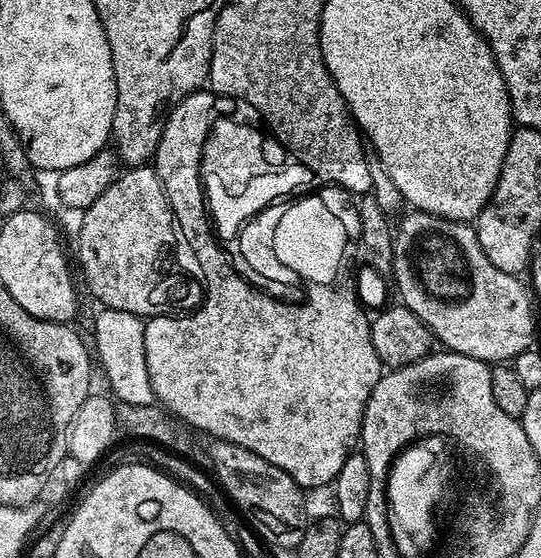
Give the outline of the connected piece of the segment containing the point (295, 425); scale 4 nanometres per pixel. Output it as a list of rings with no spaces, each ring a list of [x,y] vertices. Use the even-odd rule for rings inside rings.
[[[200,89],[186,95],[175,108],[167,113],[167,119],[163,123],[161,141],[155,150],[155,158],[153,160],[155,172],[165,189],[165,197],[171,206],[178,234],[181,236],[182,242],[183,239],[187,242],[187,247],[191,250],[191,255],[195,258],[196,265],[199,266],[200,273],[198,272],[198,274],[205,284],[205,294],[203,302],[190,313],[156,315],[146,320],[145,365],[149,365],[149,381],[153,385],[153,393],[156,400],[166,410],[170,411],[176,419],[183,420],[188,427],[196,432],[202,433],[204,431],[205,434],[211,435],[207,437],[224,439],[233,445],[244,447],[253,453],[257,453],[257,457],[265,457],[265,461],[277,465],[277,469],[289,473],[289,477],[293,477],[293,481],[299,487],[304,489],[325,487],[334,484],[337,473],[341,473],[341,465],[345,465],[345,461],[356,450],[357,444],[361,439],[363,414],[367,408],[367,402],[377,385],[377,381],[384,374],[385,368],[379,362],[377,349],[373,349],[371,319],[354,290],[348,289],[348,291],[342,291],[339,285],[312,286],[310,288],[311,292],[308,293],[307,300],[304,303],[282,303],[281,300],[274,299],[273,296],[266,295],[263,291],[258,291],[253,284],[246,283],[241,276],[235,275],[235,267],[231,264],[234,262],[232,262],[226,250],[221,246],[220,240],[213,230],[213,224],[207,210],[207,200],[203,193],[203,176],[199,173],[199,166],[203,160],[203,146],[209,137],[211,124],[217,118],[215,102],[217,102],[216,96],[207,89]],[[331,351],[367,351],[367,359],[363,359],[363,355],[359,355],[359,359],[355,359],[355,363],[367,363],[367,367],[303,367],[303,363],[315,363],[315,359],[303,359],[303,355],[331,355]],[[235,355],[279,355],[279,359],[251,359],[251,363],[287,363],[287,367],[235,367]]]

